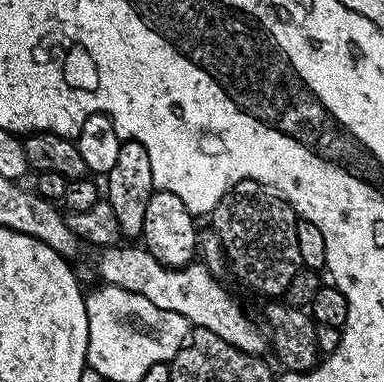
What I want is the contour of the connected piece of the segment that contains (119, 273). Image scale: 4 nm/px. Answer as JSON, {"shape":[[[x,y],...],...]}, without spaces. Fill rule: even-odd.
{"shape":[[[139,244],[108,246],[98,254],[99,274],[106,285],[137,292],[137,296],[145,296],[145,300],[157,304],[157,308],[181,312],[181,316],[191,321],[192,327],[214,332],[221,340],[233,344],[233,348],[241,348],[241,352],[262,355],[263,349],[268,349],[269,338],[264,327],[243,311],[242,304],[222,286],[224,283],[220,279],[207,271],[206,266],[166,266]]]}

